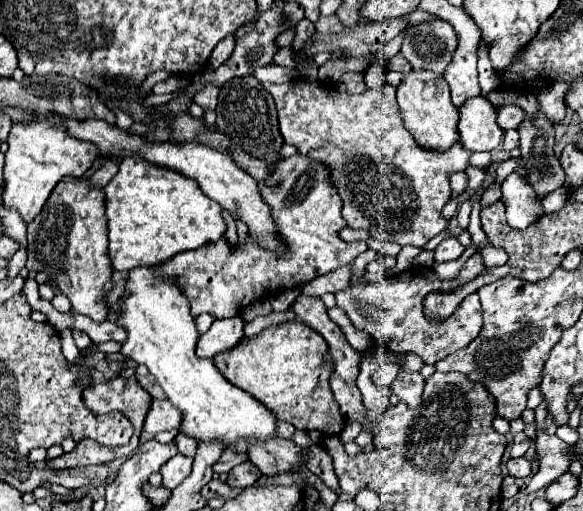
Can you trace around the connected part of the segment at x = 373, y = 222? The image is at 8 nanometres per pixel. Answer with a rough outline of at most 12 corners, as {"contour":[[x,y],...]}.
{"contour":[[261,82],[279,128],[321,162],[343,218],[423,246],[449,228],[449,174],[395,88]]}

